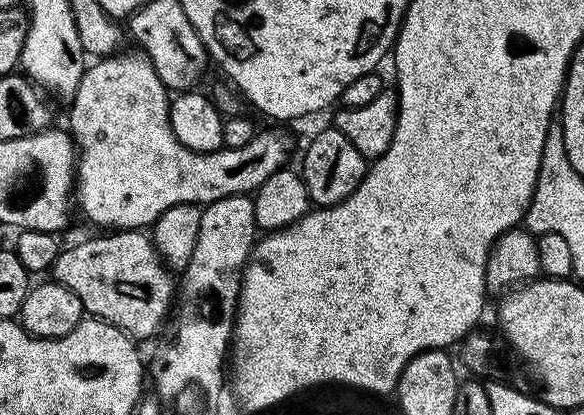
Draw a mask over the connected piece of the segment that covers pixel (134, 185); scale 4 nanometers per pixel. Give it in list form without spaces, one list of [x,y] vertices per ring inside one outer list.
[[[117,53],[115,56],[101,58],[93,61],[91,65],[85,69],[82,80],[78,84],[76,94],[70,99],[72,111],[68,114],[67,129],[72,135],[73,142],[76,143],[78,157],[74,167],[74,198],[78,203],[78,210],[85,214],[90,221],[96,226],[108,226],[109,231],[119,232],[121,230],[144,230],[151,227],[158,220],[158,216],[162,216],[162,212],[166,212],[166,208],[174,208],[178,204],[190,204],[191,206],[199,206],[201,208],[208,205],[214,200],[222,200],[226,196],[234,196],[235,194],[251,195],[262,184],[266,184],[266,180],[270,176],[274,176],[274,172],[285,169],[288,158],[288,138],[284,134],[279,134],[276,130],[261,129],[255,136],[254,140],[250,140],[250,144],[245,144],[243,148],[221,148],[213,150],[211,154],[203,154],[197,150],[186,148],[178,140],[178,136],[174,136],[172,125],[170,124],[170,91],[168,87],[162,84],[162,80],[158,80],[158,72],[154,72],[154,68],[150,64],[150,60],[145,58],[143,53],[136,54]]]

